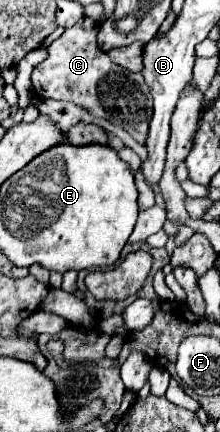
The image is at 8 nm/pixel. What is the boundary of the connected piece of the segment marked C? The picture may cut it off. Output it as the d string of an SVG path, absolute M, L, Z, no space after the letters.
M81 17L71 29L55 39L47 47L47 59L33 69L33 93L39 99L71 101L89 115L105 119L113 125L123 127L137 143L145 145L149 131L149 117L153 115L153 99L141 73L131 73L115 65L107 53L97 45L97 21Z

